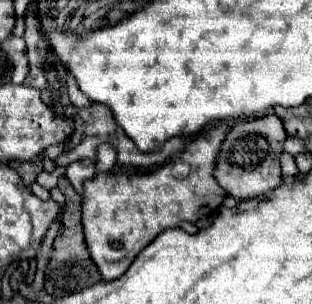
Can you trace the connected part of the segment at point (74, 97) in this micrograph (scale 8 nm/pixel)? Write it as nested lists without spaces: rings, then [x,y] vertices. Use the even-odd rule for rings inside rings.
[[[67,72],[67,84],[69,84],[69,98],[71,98],[71,102],[73,102],[73,106],[77,106],[77,108],[81,108],[81,106],[87,106],[87,104],[91,104],[91,100],[79,90],[79,86],[77,86],[77,80],[73,78],[73,74],[71,72]]]

